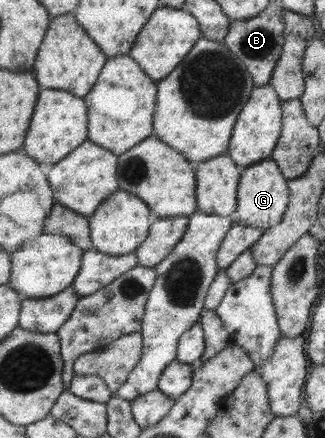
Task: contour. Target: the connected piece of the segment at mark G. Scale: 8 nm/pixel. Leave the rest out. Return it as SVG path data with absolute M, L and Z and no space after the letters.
M272 159L243 167L237 193L237 211L242 223L257 228L273 228L281 223L290 203L289 178L282 173L281 166Z

